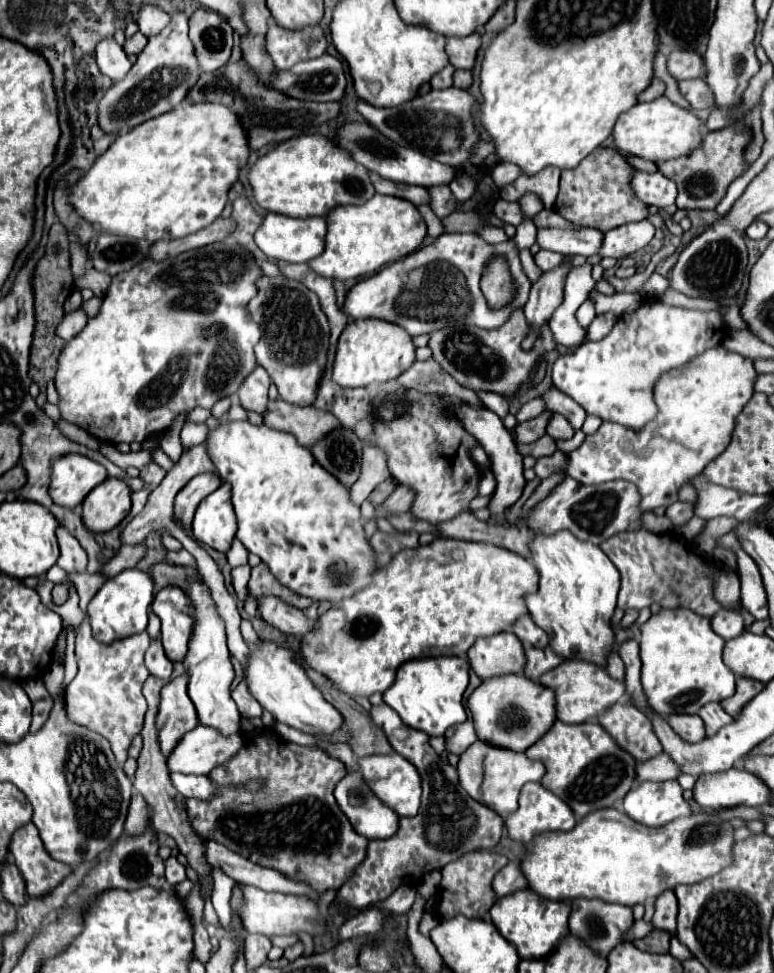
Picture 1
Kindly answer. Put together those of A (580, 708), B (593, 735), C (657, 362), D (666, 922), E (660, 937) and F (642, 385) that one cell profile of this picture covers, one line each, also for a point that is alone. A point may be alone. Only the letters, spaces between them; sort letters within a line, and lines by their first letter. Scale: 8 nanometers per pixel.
A
B
C F
D
E

